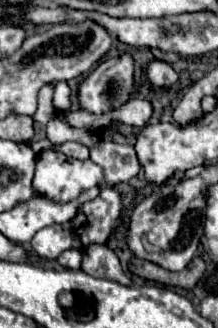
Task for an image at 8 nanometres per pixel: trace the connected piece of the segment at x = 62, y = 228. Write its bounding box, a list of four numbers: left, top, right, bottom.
[31,188,123,260]

